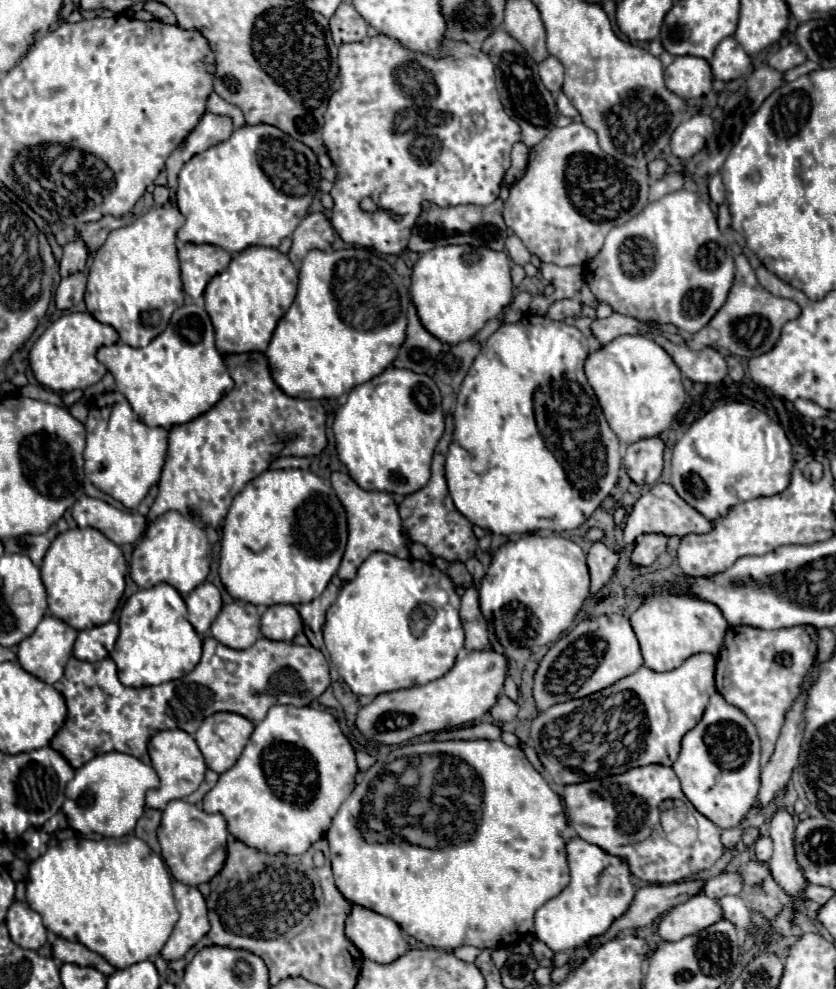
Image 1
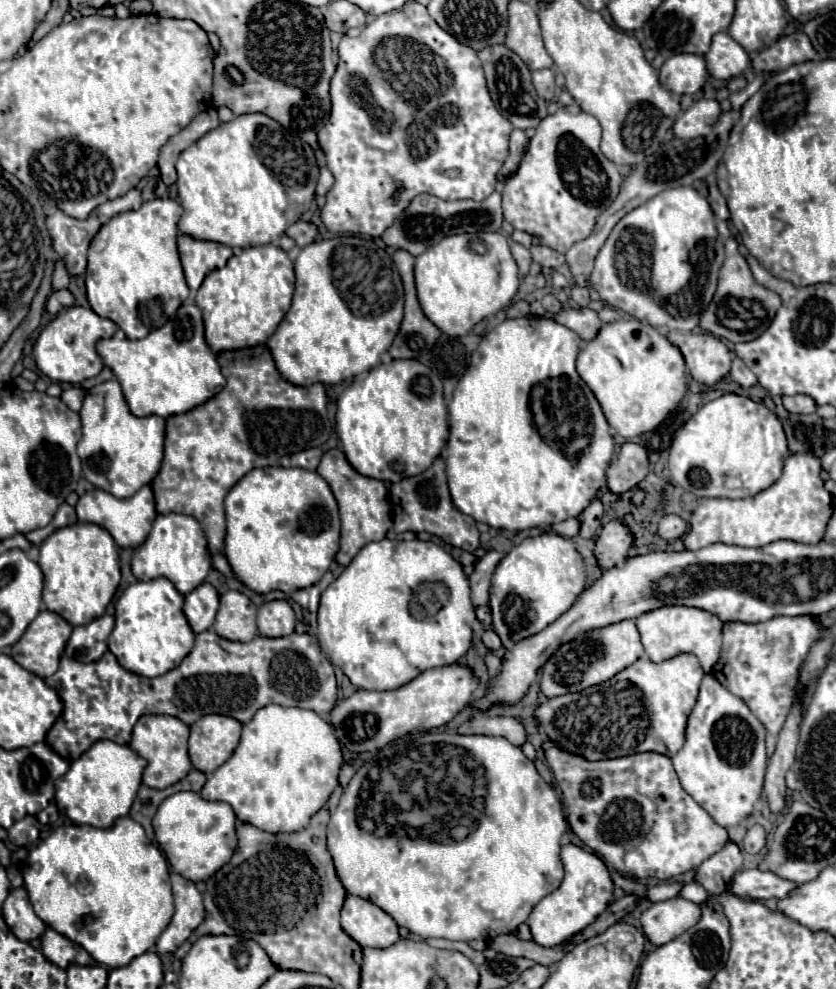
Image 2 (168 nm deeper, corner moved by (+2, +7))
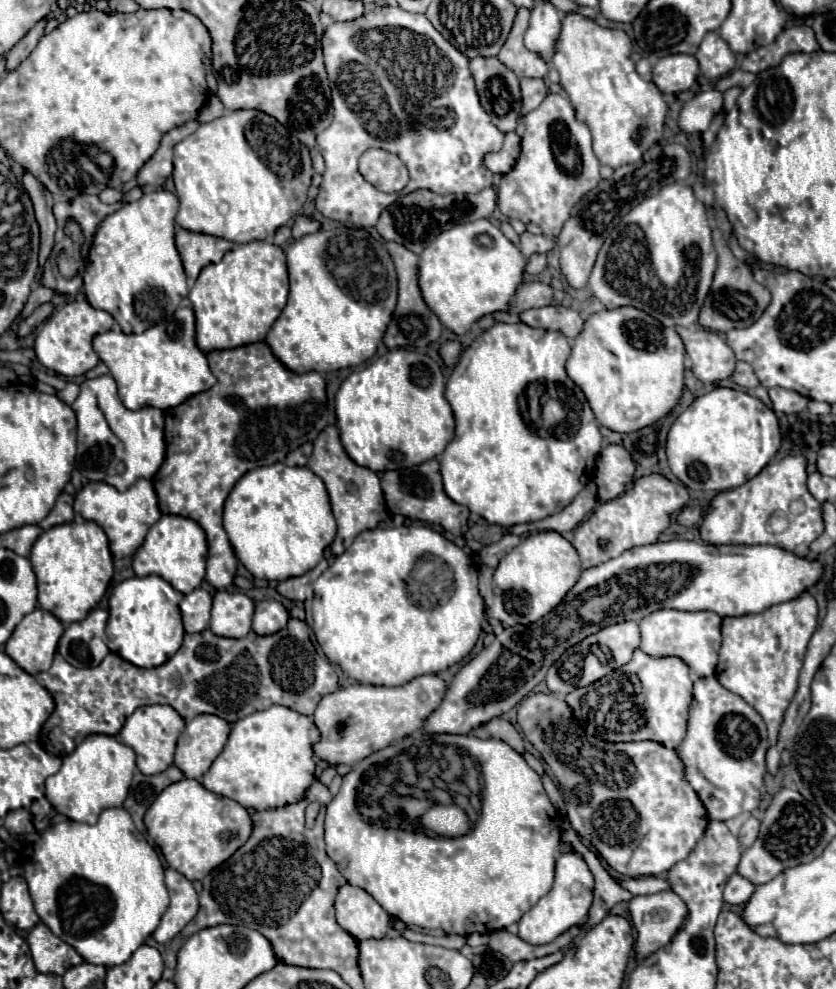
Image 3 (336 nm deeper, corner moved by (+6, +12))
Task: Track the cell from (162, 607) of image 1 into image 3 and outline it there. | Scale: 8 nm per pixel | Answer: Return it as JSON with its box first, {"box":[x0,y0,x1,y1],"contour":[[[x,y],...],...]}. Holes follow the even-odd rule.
{"box":[108,574,184,668],"contour":[[[156,574],[144,578],[128,578],[116,584],[108,598],[108,648],[140,668],[154,668],[164,664],[170,656],[176,654],[184,638],[179,608],[183,597],[183,594],[176,592]]]}

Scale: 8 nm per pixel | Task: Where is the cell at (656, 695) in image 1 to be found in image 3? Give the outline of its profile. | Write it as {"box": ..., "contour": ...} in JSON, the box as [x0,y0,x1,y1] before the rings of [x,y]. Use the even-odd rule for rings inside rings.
{"box":[566,648,692,748],"contour":[[[640,648],[622,668],[566,696],[568,706],[588,734],[608,742],[654,740],[666,748],[676,748],[686,736],[690,700],[692,678],[688,666],[680,658],[652,658]]]}

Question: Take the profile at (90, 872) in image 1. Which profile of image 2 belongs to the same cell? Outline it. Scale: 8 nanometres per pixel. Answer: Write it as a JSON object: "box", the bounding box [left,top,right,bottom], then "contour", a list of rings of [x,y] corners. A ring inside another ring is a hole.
{"box":[23,817,174,967],"contour":[[[130,817],[118,819],[110,829],[90,825],[58,827],[48,839],[29,850],[23,867],[24,887],[38,917],[70,941],[82,945],[98,963],[124,967],[134,957],[152,951],[174,915],[168,863],[160,849],[148,841],[142,825]]]}

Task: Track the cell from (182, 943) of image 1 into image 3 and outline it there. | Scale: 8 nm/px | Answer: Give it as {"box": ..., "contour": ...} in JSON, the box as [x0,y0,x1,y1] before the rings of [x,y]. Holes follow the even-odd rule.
{"box":[154,868,198,942],"contour":[[[172,868],[166,870],[166,888],[170,894],[170,906],[154,932],[156,942],[172,940],[198,912],[198,894],[192,882],[180,872]]]}

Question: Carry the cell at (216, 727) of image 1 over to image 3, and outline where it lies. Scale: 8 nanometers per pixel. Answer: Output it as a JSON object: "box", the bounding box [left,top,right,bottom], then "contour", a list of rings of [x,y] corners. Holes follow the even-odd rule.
{"box":[174,714,230,778],"contour":[[[202,714],[186,724],[178,738],[174,766],[186,778],[202,778],[222,752],[230,734],[230,724],[218,716]]]}

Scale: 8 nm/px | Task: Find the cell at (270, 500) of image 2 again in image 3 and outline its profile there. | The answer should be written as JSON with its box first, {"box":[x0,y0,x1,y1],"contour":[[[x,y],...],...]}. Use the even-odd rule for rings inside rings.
{"box":[224,462,336,580],"contour":[[[278,462],[250,470],[236,482],[224,506],[224,530],[234,546],[238,560],[256,578],[286,580],[292,576],[302,576],[322,560],[326,546],[332,544],[336,536],[336,520],[332,516],[326,486],[318,476],[308,468],[290,468]]]}

